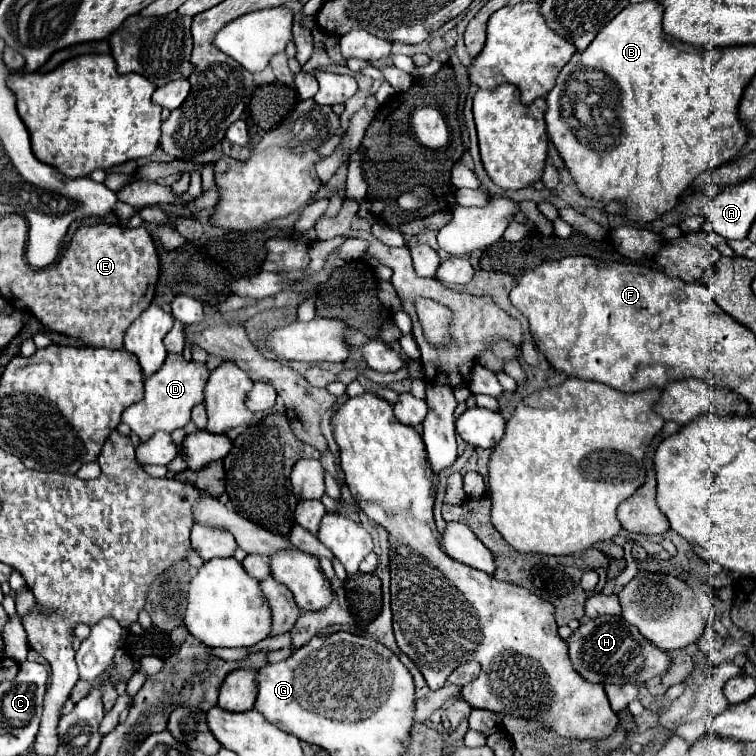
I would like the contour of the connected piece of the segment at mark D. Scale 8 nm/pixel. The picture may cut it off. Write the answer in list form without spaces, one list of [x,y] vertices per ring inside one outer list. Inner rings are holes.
[[[169,354],[165,364],[159,368],[159,372],[145,378],[145,398],[139,400],[137,404],[131,404],[127,410],[123,410],[121,422],[125,422],[131,428],[131,432],[139,436],[141,442],[151,438],[159,430],[171,434],[173,430],[183,428],[191,420],[193,406],[205,400],[203,390],[205,390],[207,378],[209,378],[207,366],[185,362],[183,356]]]

